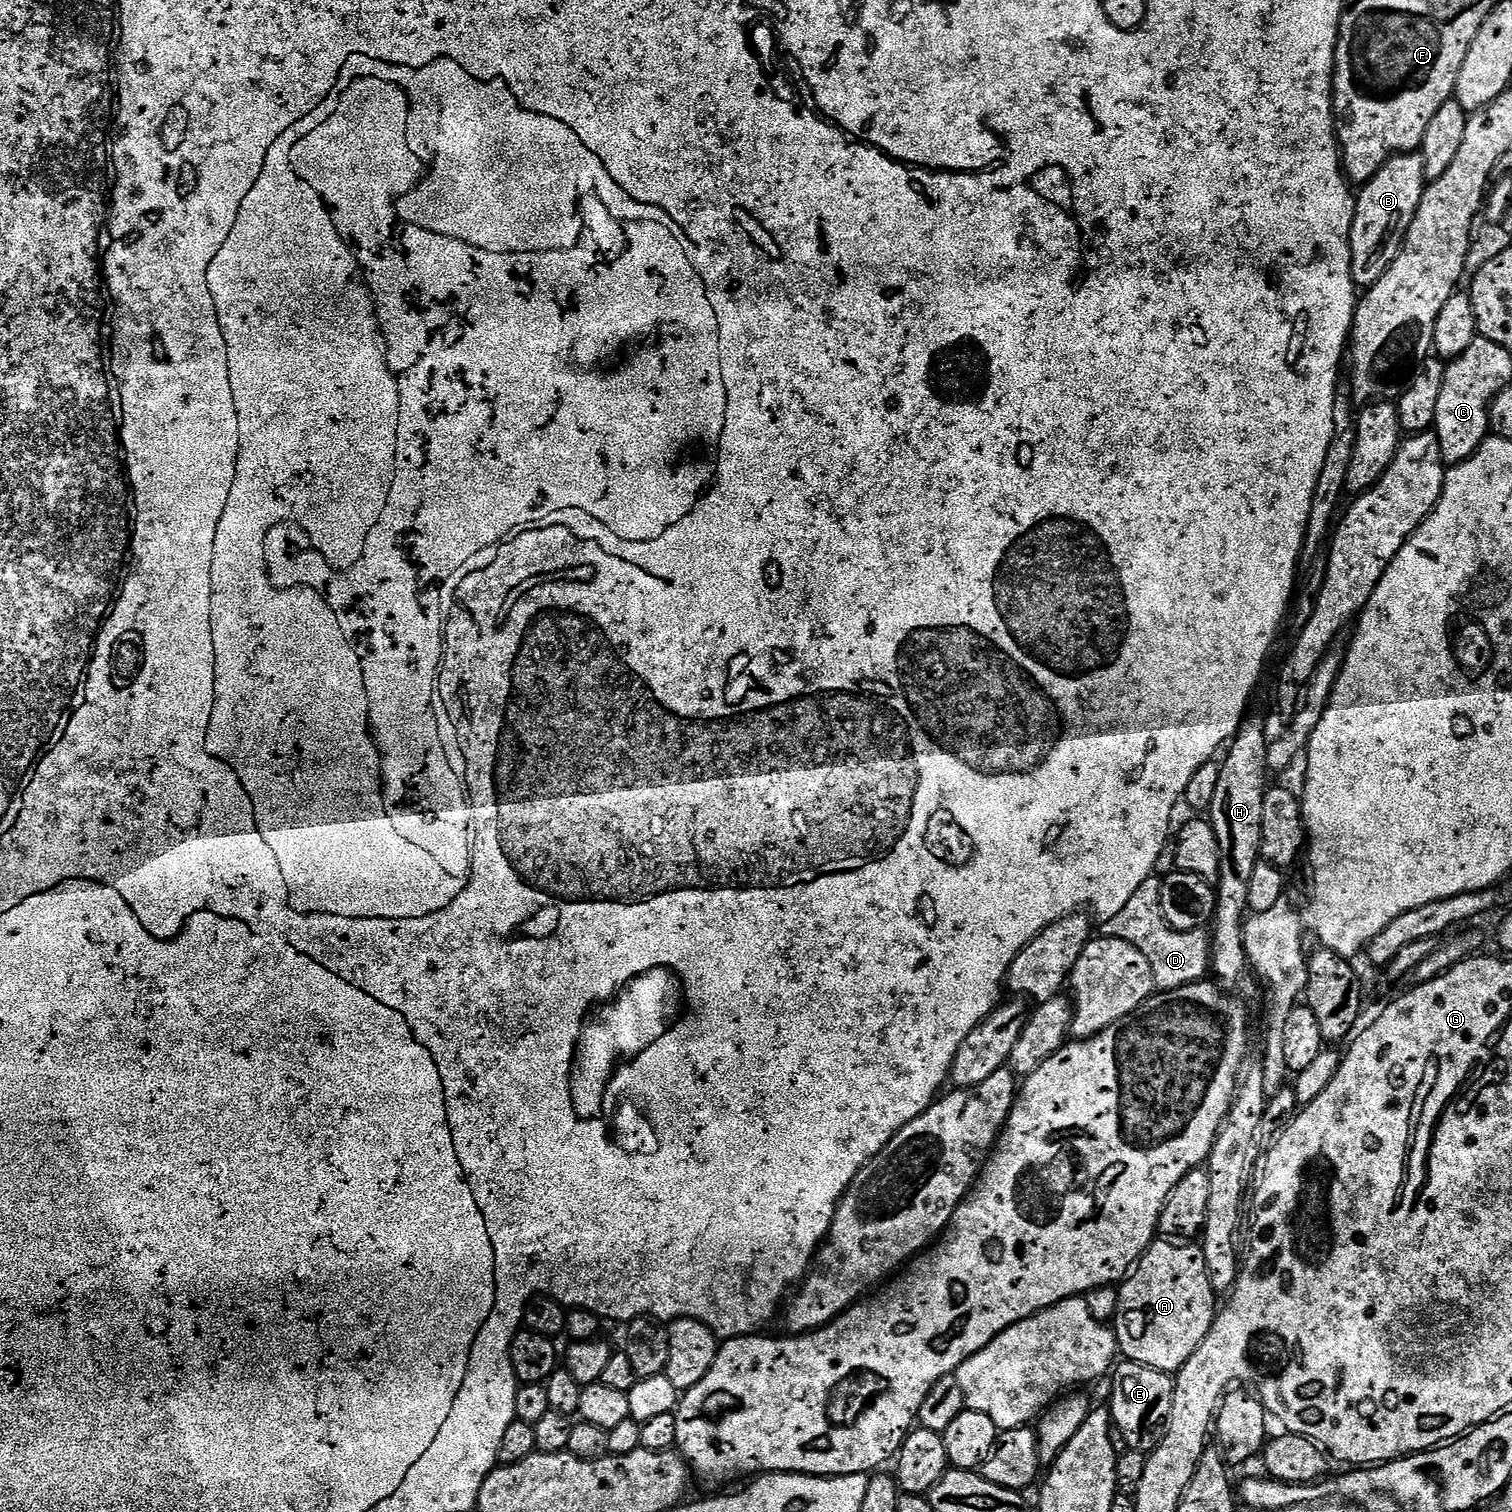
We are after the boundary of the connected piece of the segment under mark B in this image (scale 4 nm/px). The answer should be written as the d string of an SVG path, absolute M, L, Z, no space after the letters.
M1415 151L1390 157L1380 167L1378 174L1374 174L1374 178L1370 178L1367 184L1359 189L1348 243L1352 280L1357 289L1373 288L1378 278L1382 278L1382 274L1390 270L1394 258L1398 258L1410 230L1410 222L1414 222L1414 214L1422 202L1425 187L1424 157L1419 151Z

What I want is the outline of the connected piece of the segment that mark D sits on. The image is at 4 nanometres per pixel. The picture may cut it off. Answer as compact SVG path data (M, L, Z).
M1150 876L1138 886L1126 906L1114 914L1113 918L1103 921L1098 928L1099 935L1116 937L1128 942L1135 949L1142 950L1150 962L1154 974L1155 989L1168 991L1184 985L1201 983L1211 969L1211 935L1207 929L1176 932L1165 922L1161 912L1161 879Z

